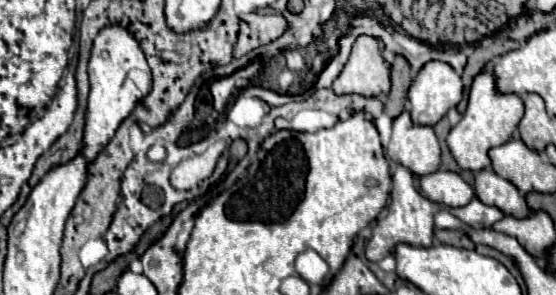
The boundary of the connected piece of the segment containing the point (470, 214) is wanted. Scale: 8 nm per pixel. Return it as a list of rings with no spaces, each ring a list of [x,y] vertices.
[[[474,198],[472,202],[468,202],[464,208],[454,208],[452,212],[464,224],[468,224],[468,226],[484,226],[484,228],[490,228],[494,222],[502,220],[502,216],[504,216],[498,208],[486,206],[478,198]]]

